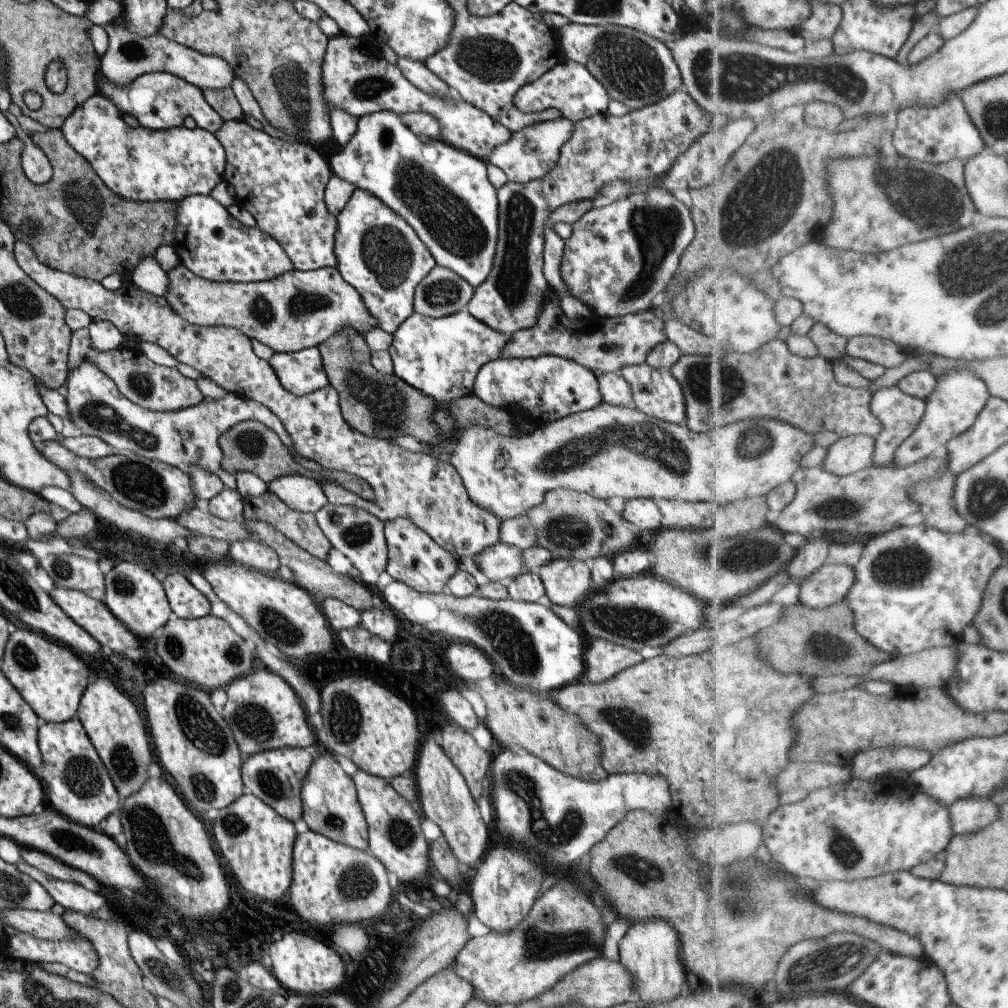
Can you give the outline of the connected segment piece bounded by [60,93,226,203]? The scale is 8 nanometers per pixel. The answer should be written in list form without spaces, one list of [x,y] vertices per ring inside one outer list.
[[[94,93],[83,105],[76,107],[66,118],[60,130],[74,150],[90,163],[100,180],[104,181],[114,194],[132,202],[174,201],[178,203],[192,195],[210,194],[211,190],[223,180],[226,155],[224,147],[215,134],[200,127],[190,129],[185,125],[164,130],[152,130],[142,125],[132,128],[124,121],[113,100],[102,93]]]

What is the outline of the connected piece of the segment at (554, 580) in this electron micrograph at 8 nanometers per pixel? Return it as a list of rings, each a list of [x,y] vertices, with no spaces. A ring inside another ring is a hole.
[[[554,559],[537,573],[545,586],[546,601],[577,608],[595,588],[590,567],[580,559]]]

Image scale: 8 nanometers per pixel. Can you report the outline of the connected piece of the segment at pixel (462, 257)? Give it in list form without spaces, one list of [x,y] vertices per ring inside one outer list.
[[[380,111],[360,117],[352,138],[342,150],[328,156],[327,161],[340,180],[370,193],[401,216],[416,231],[437,264],[453,270],[474,288],[484,282],[491,271],[499,233],[497,190],[488,180],[484,160],[440,139],[422,142],[401,119],[401,115]]]

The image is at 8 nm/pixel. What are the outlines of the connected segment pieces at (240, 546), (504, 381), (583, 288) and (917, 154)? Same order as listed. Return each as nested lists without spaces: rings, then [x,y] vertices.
[[[242,539],[229,544],[230,558],[235,563],[256,569],[261,573],[283,573],[283,567],[279,563],[277,552],[261,541],[254,539]]]
[[[544,355],[535,359],[496,359],[482,365],[473,384],[473,394],[480,400],[496,408],[511,412],[512,405],[518,405],[529,419],[542,427],[547,422],[564,418],[565,416],[585,411],[598,406],[602,401],[597,376],[592,369],[554,355]]]
[[[662,188],[632,192],[623,199],[596,205],[571,226],[572,235],[563,246],[560,276],[570,295],[586,303],[593,314],[605,319],[652,309],[660,293],[676,276],[681,256],[695,237],[695,224],[686,198],[674,196]]]
[[[953,93],[949,100],[939,107],[908,107],[898,115],[895,147],[905,157],[914,157],[917,161],[937,165],[954,159],[966,161],[988,148],[981,130],[974,122],[963,97],[958,93]]]

